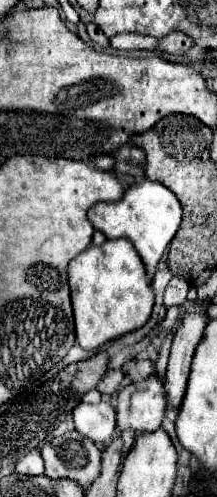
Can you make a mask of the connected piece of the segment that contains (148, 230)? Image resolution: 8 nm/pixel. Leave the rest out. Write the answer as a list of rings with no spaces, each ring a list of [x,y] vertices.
[[[145,179],[143,183],[129,185],[119,201],[95,203],[87,211],[87,217],[95,229],[105,233],[107,239],[129,239],[141,255],[149,277],[153,277],[163,251],[167,249],[181,225],[181,203],[175,197],[175,193],[169,191],[165,185]]]

